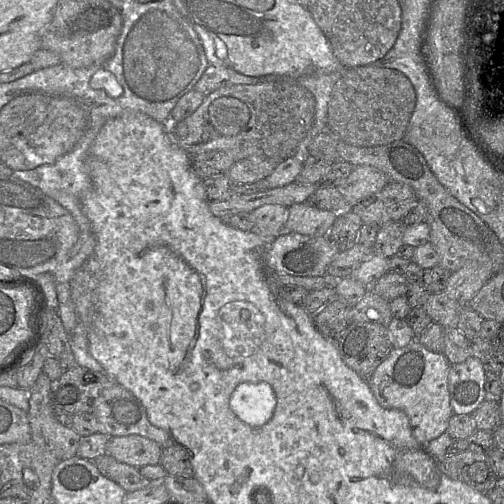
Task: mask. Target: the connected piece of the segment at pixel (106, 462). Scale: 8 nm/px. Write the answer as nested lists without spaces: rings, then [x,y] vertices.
[[[108,454],[91,461],[103,476],[120,485],[126,492],[143,489],[151,483],[141,475],[139,468],[119,462]]]

